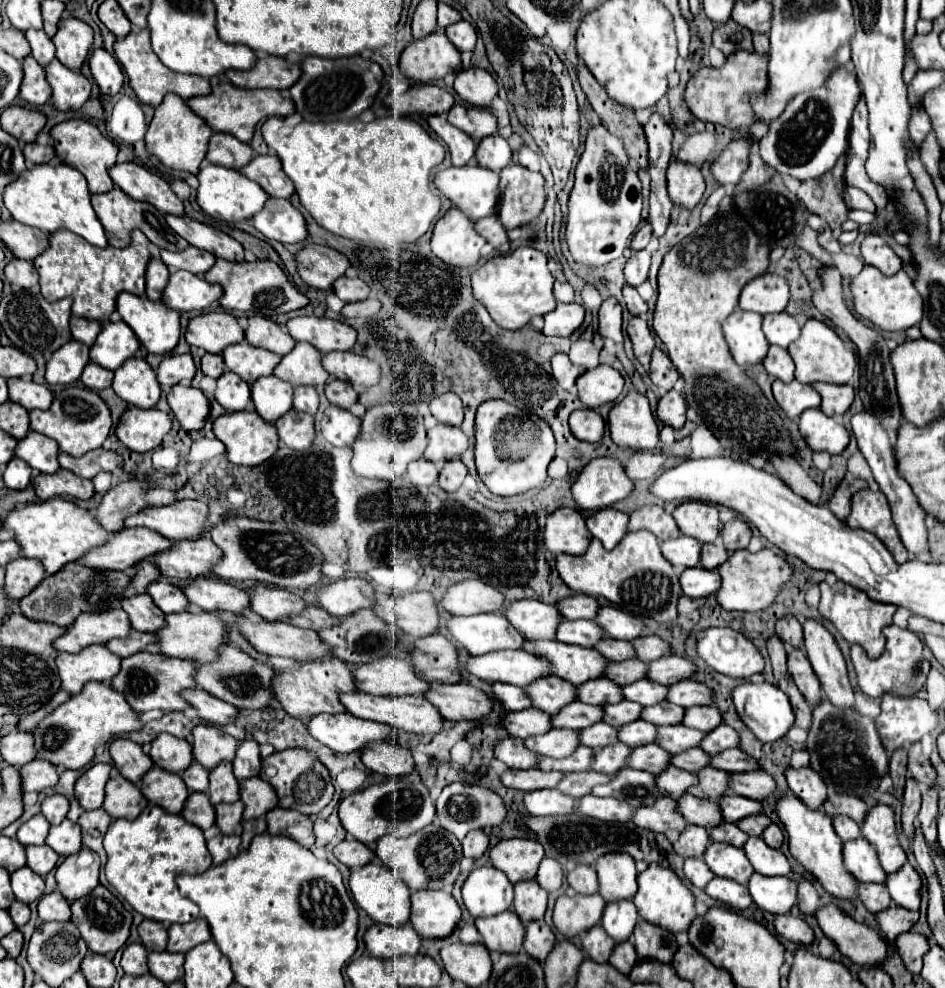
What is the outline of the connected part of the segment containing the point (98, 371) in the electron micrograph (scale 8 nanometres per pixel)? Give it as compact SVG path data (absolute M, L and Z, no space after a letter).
M89 362L81 374L81 382L87 386L87 388L93 388L93 390L103 390L103 388L109 388L111 382L113 382L113 372L111 370L105 370L93 362Z

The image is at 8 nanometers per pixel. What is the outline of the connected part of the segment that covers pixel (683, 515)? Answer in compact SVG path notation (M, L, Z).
M683 502L673 510L673 518L679 526L679 530L685 536L697 538L699 542L715 542L715 538L719 536L719 512L717 506L707 504L707 502Z

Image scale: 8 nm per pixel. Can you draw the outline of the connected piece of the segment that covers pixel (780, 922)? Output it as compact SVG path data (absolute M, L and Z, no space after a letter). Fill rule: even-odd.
M781 914L775 918L775 930L779 936L783 936L789 942L795 942L799 946L813 944L813 930L807 926L803 918L795 918L791 914Z

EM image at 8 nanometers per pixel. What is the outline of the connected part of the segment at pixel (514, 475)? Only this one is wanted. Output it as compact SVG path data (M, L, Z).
M487 400L475 416L475 464L481 482L497 496L515 496L527 492L547 478L547 466L555 456L555 438L551 426L535 416L535 422L517 406L505 400Z

